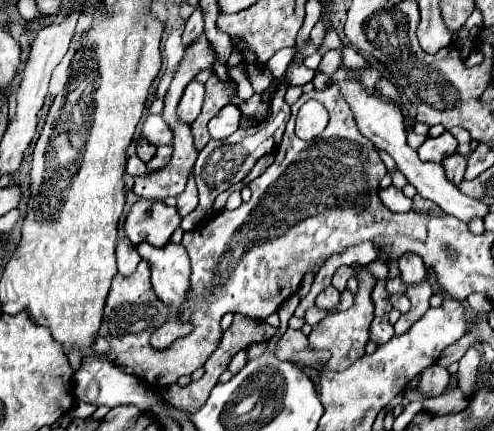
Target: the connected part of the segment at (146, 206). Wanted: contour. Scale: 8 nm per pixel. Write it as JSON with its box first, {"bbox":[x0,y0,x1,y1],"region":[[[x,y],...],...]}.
{"bbox":[124,199,180,247],"region":[[[138,199],[124,221],[124,233],[134,245],[146,241],[162,247],[180,227],[180,221],[176,207],[168,207],[164,201]]]}

